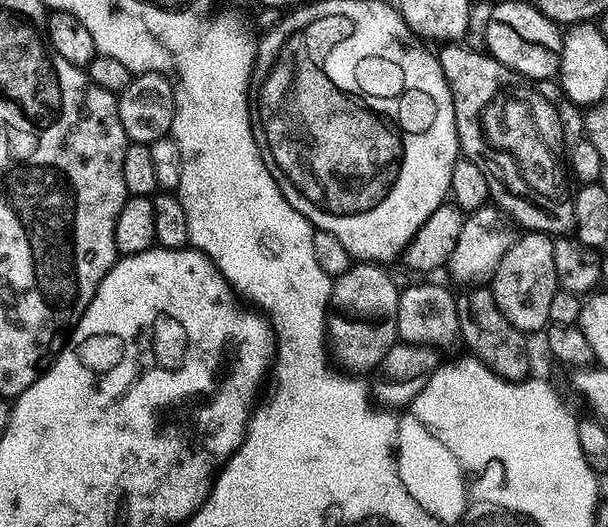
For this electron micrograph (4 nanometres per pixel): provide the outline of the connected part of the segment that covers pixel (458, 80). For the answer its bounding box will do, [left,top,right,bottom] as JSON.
[437,42,576,233]

